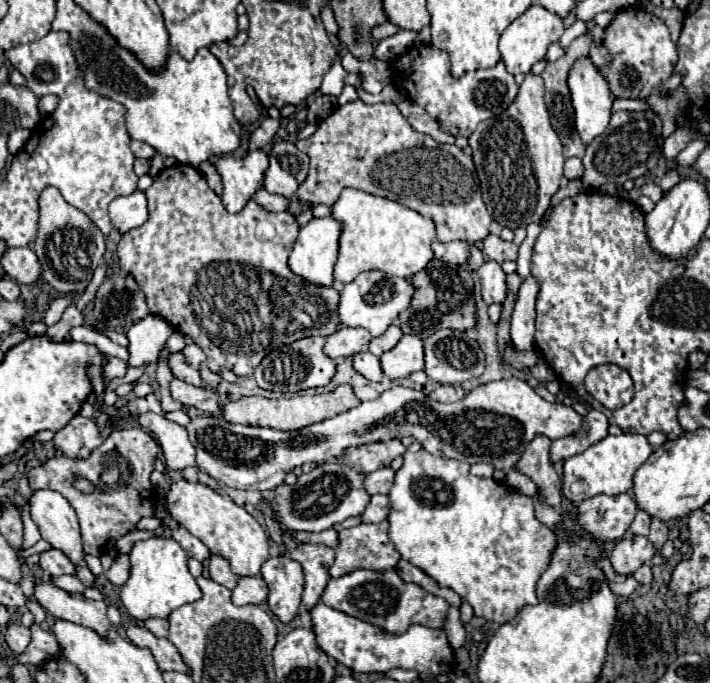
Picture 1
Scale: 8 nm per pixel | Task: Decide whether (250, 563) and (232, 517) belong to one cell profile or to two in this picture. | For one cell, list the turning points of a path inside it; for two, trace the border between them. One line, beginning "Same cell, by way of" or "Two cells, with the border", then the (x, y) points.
Same cell, by way of (253, 558)

